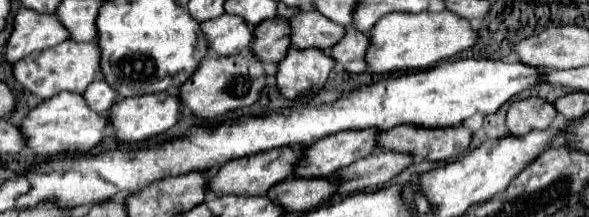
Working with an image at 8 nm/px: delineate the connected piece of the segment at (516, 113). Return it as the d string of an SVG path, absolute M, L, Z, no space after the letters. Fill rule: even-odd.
M543 98L517 100L507 110L507 128L513 136L527 134L529 130L547 130L555 116L555 106Z

